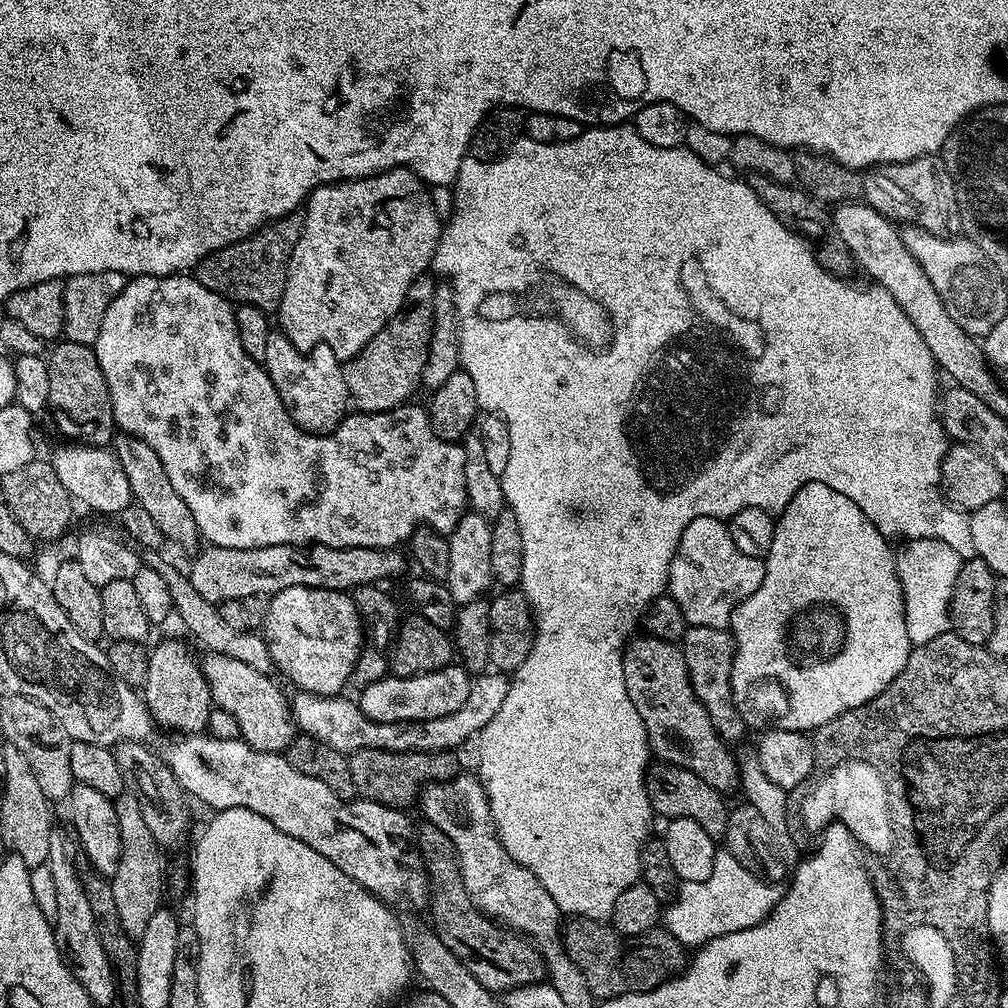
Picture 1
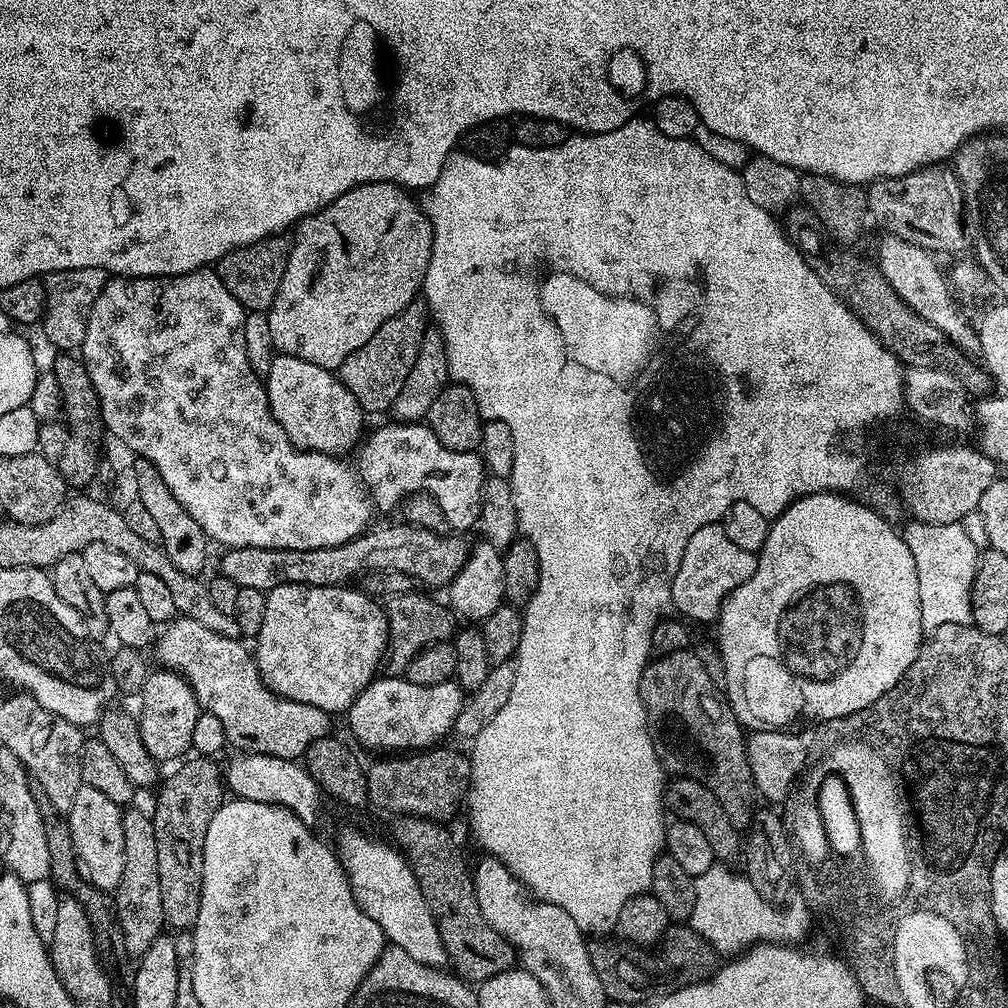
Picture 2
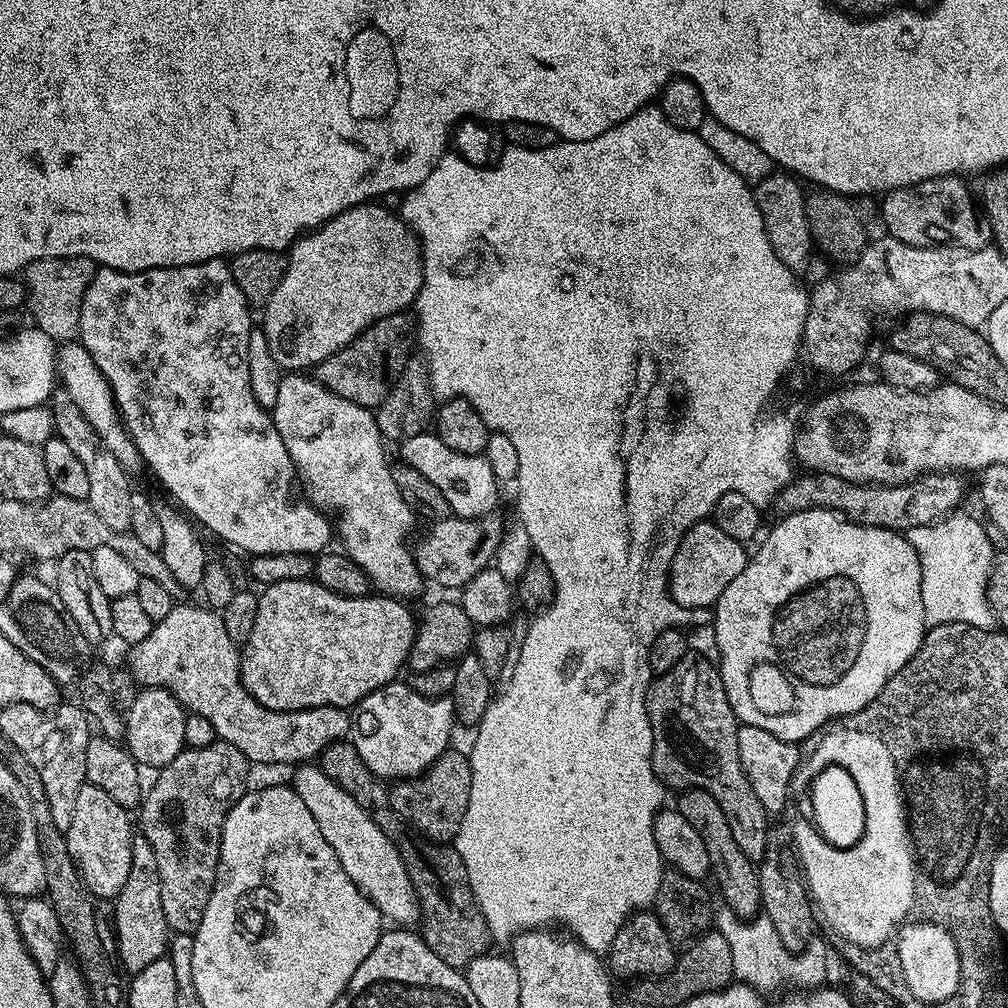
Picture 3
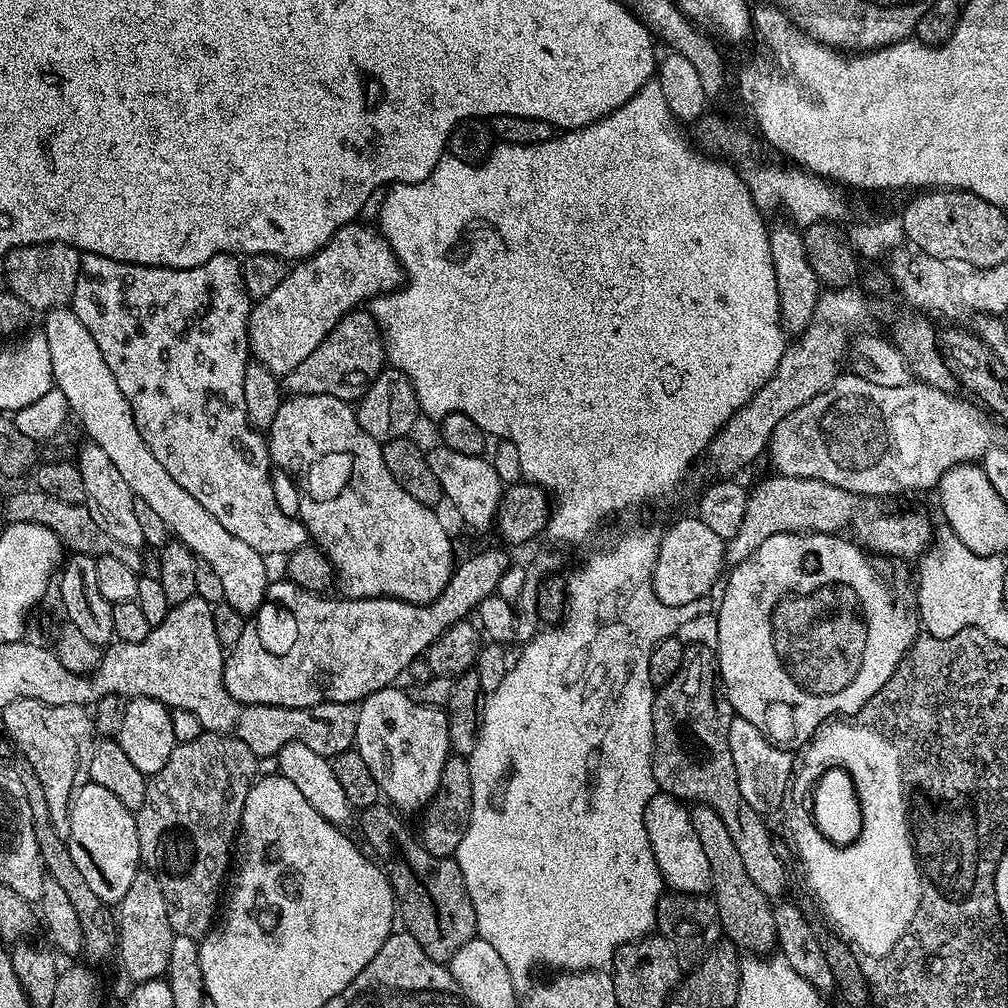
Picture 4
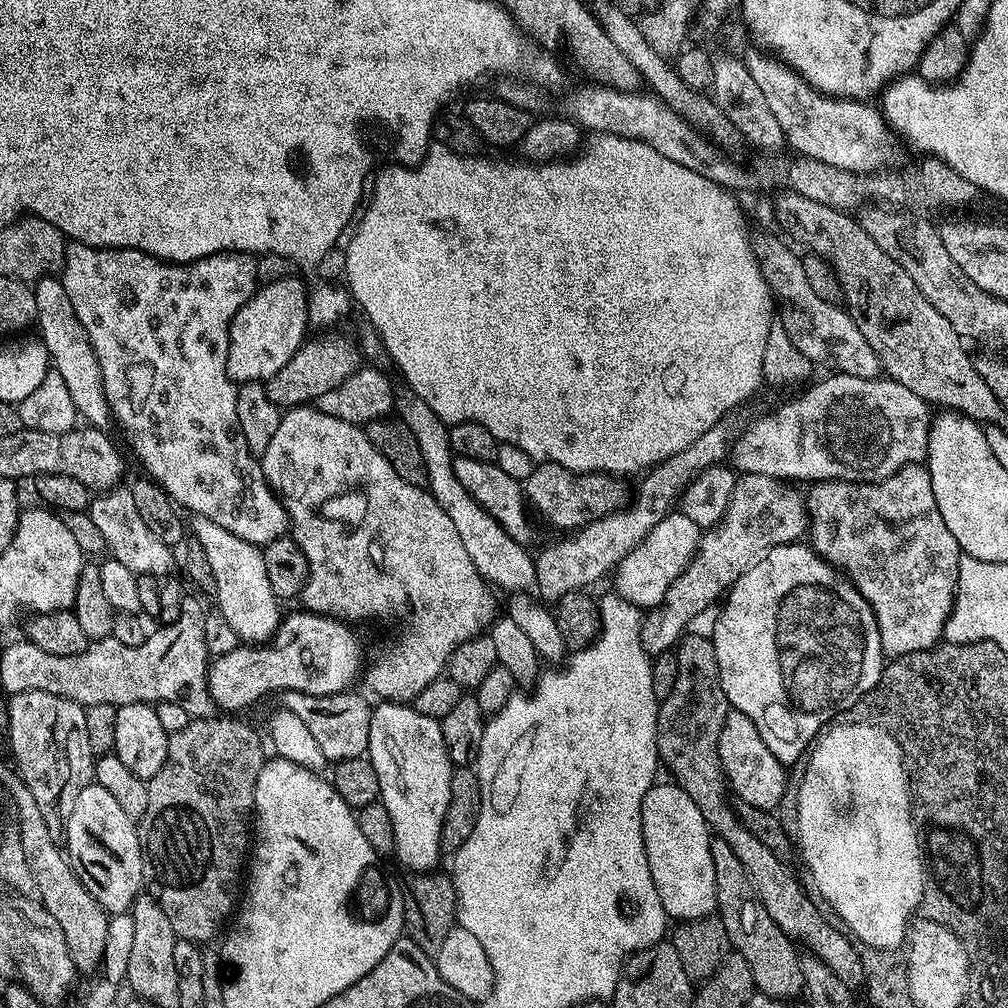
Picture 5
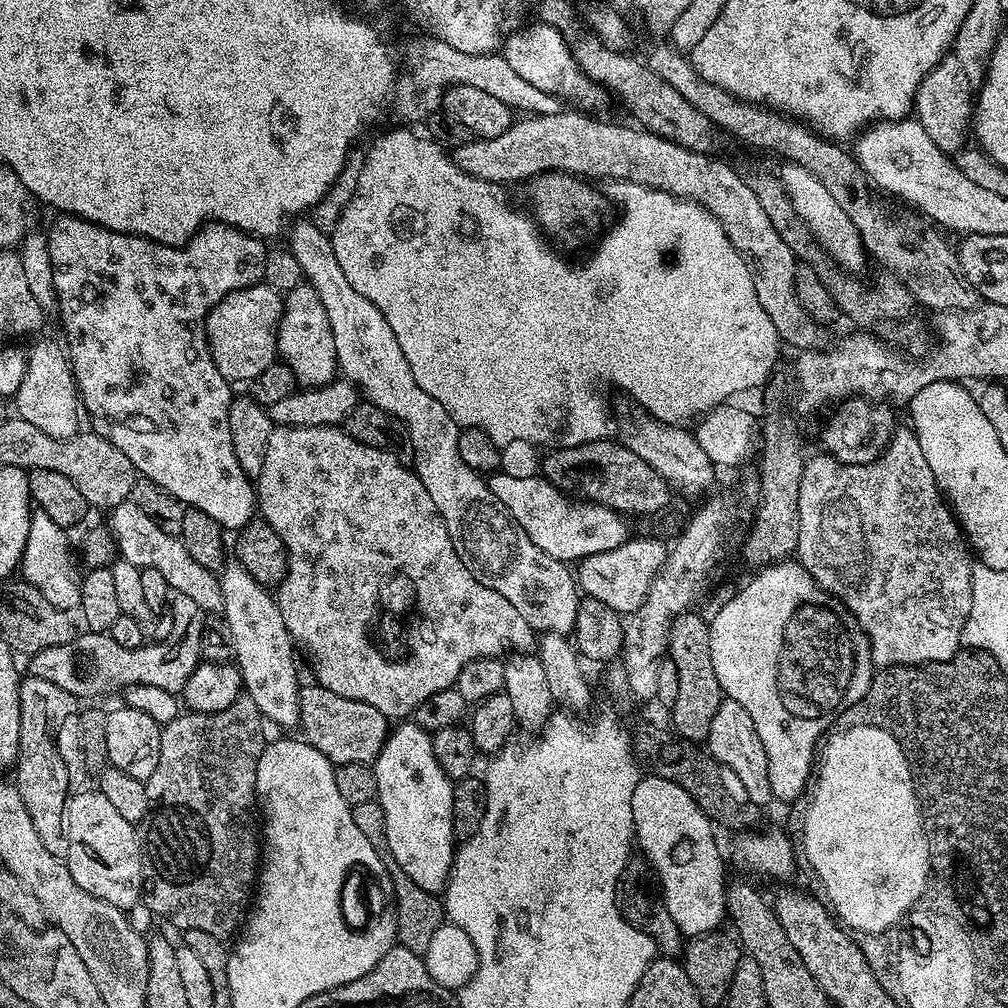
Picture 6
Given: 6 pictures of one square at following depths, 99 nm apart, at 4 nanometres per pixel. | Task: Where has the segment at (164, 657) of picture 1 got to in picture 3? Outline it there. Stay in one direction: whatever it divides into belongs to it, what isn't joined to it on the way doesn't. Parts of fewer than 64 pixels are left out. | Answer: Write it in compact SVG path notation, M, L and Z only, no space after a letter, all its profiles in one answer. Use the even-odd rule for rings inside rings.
M141 687L136 693L134 702L124 712L123 743L128 753L136 759L136 763L145 769L159 770L174 762L178 754L184 751L186 745L186 718L188 712L165 688Z

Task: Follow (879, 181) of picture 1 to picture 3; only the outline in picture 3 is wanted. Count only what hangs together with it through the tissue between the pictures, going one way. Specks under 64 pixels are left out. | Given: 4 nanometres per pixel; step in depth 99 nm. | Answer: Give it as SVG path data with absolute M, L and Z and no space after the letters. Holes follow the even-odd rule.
M939 176L911 184L905 188L895 188L883 197L884 205L880 212L884 215L887 231L894 238L906 242L915 248L960 247L966 249L986 248L993 243L992 227L978 211L978 204L972 201L972 192L958 176Z

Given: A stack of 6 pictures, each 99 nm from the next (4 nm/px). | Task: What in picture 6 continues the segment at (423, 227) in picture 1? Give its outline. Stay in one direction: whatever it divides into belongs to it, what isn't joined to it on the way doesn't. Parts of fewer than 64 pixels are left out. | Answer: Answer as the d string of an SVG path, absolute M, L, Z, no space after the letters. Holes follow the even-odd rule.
M263 282L236 290L222 298L210 310L204 329L208 345L218 374L229 382L250 382L266 370L266 366L277 363L276 330L280 327L280 316L284 313L284 296Z

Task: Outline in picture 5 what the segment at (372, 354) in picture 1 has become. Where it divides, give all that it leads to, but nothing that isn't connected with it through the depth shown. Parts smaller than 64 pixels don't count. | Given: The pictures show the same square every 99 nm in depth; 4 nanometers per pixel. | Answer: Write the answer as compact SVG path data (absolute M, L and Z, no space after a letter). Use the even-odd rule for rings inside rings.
M328 330L316 335L318 337L313 342L311 339L296 351L294 358L290 358L290 362L286 362L278 374L263 381L270 402L282 410L309 405L317 397L326 394L326 390L334 390L334 386L346 382L346 378L362 367L362 356L357 345L355 348L342 333L336 331L340 330Z

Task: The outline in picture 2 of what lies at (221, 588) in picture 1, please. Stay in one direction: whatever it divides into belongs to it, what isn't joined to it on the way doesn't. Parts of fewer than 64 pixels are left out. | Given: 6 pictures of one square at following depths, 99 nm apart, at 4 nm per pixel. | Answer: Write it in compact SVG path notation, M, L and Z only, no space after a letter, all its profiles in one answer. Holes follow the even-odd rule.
M407 522L400 524L388 524L385 528L379 526L354 537L350 542L333 548L319 548L318 550L286 550L285 548L230 548L223 554L220 560L219 575L230 578L240 588L250 590L262 590L267 594L272 588L283 584L309 584L310 586L326 586L334 588L347 585L357 576L363 577L370 572L401 572L410 577L414 582L420 580L429 584L432 588L443 589L452 583L452 579L462 570L462 566L468 561L470 551L469 541L456 534L441 534L431 532L425 528L419 528Z

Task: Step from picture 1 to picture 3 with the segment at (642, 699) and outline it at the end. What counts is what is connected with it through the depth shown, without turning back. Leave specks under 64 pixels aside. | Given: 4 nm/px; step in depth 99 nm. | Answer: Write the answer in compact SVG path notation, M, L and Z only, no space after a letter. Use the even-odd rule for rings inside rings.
M686 655L678 666L653 679L644 701L652 727L651 772L669 789L706 790L722 806L742 854L754 862L761 860L770 831L770 814L754 798L754 790L742 770L742 758L738 758L740 724L726 698L719 667L704 656Z

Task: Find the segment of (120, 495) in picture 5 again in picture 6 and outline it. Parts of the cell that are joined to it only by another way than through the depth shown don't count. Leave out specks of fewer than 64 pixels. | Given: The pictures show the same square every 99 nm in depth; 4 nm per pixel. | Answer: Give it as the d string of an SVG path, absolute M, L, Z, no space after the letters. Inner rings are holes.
M131 500L124 501L118 507L111 509L108 516L110 516L108 528L121 559L133 563L140 569L154 568L161 571L162 578L166 579L171 591L193 599L206 614L214 614L223 609L219 577L194 561L180 537L166 534Z

